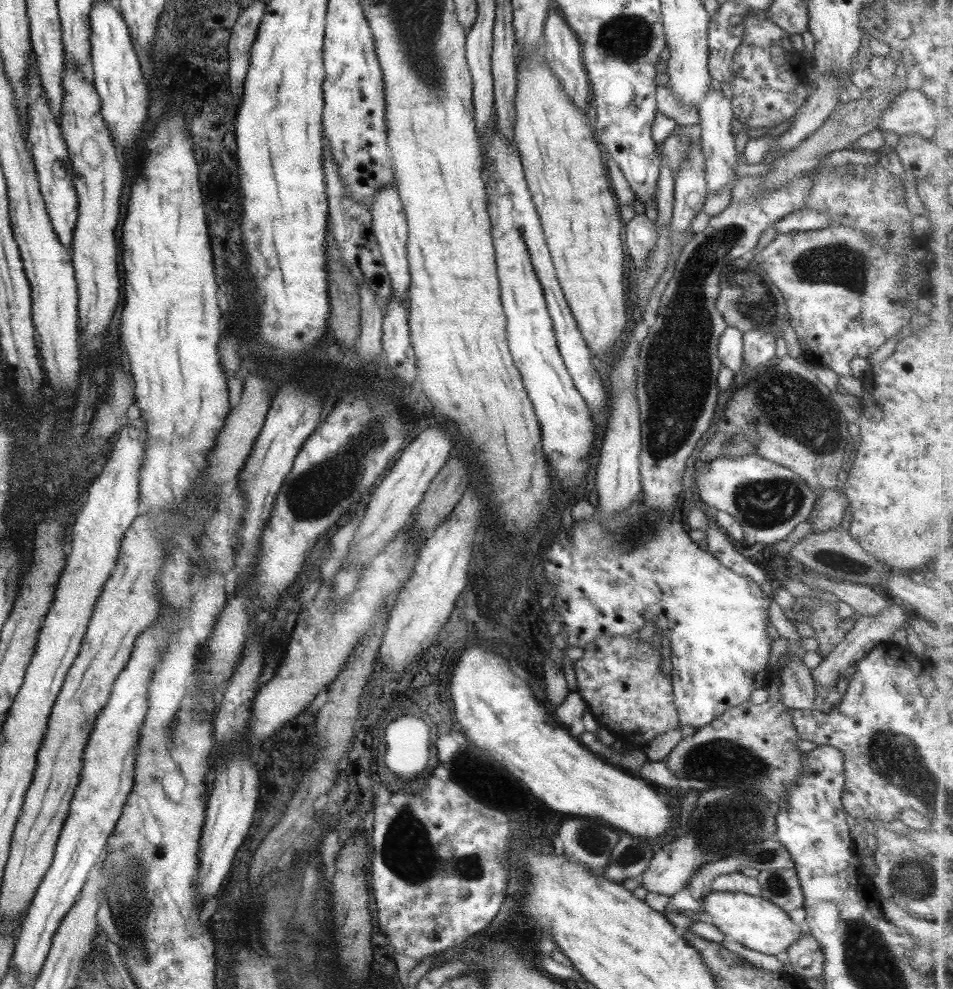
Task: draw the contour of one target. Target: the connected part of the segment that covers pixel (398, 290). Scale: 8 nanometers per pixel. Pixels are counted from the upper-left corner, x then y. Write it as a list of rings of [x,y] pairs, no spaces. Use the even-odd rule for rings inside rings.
[[[383,186],[375,196],[370,210],[370,232],[377,243],[377,251],[381,254],[390,287],[399,302],[407,309],[407,288],[409,288],[409,265],[406,257],[407,226],[401,201],[394,186]]]

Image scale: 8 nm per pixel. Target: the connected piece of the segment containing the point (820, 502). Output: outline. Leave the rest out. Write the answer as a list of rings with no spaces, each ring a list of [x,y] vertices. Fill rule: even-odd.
[[[825,489],[815,499],[811,514],[806,518],[811,524],[811,533],[825,532],[839,525],[845,516],[845,510],[849,506],[847,498],[842,492],[833,489]]]

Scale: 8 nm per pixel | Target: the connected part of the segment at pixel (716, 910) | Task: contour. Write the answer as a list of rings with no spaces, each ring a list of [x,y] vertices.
[[[711,890],[703,896],[700,918],[715,925],[728,940],[733,940],[761,954],[775,956],[789,948],[802,932],[789,919],[785,911],[760,896],[749,896],[743,892],[715,892]]]

